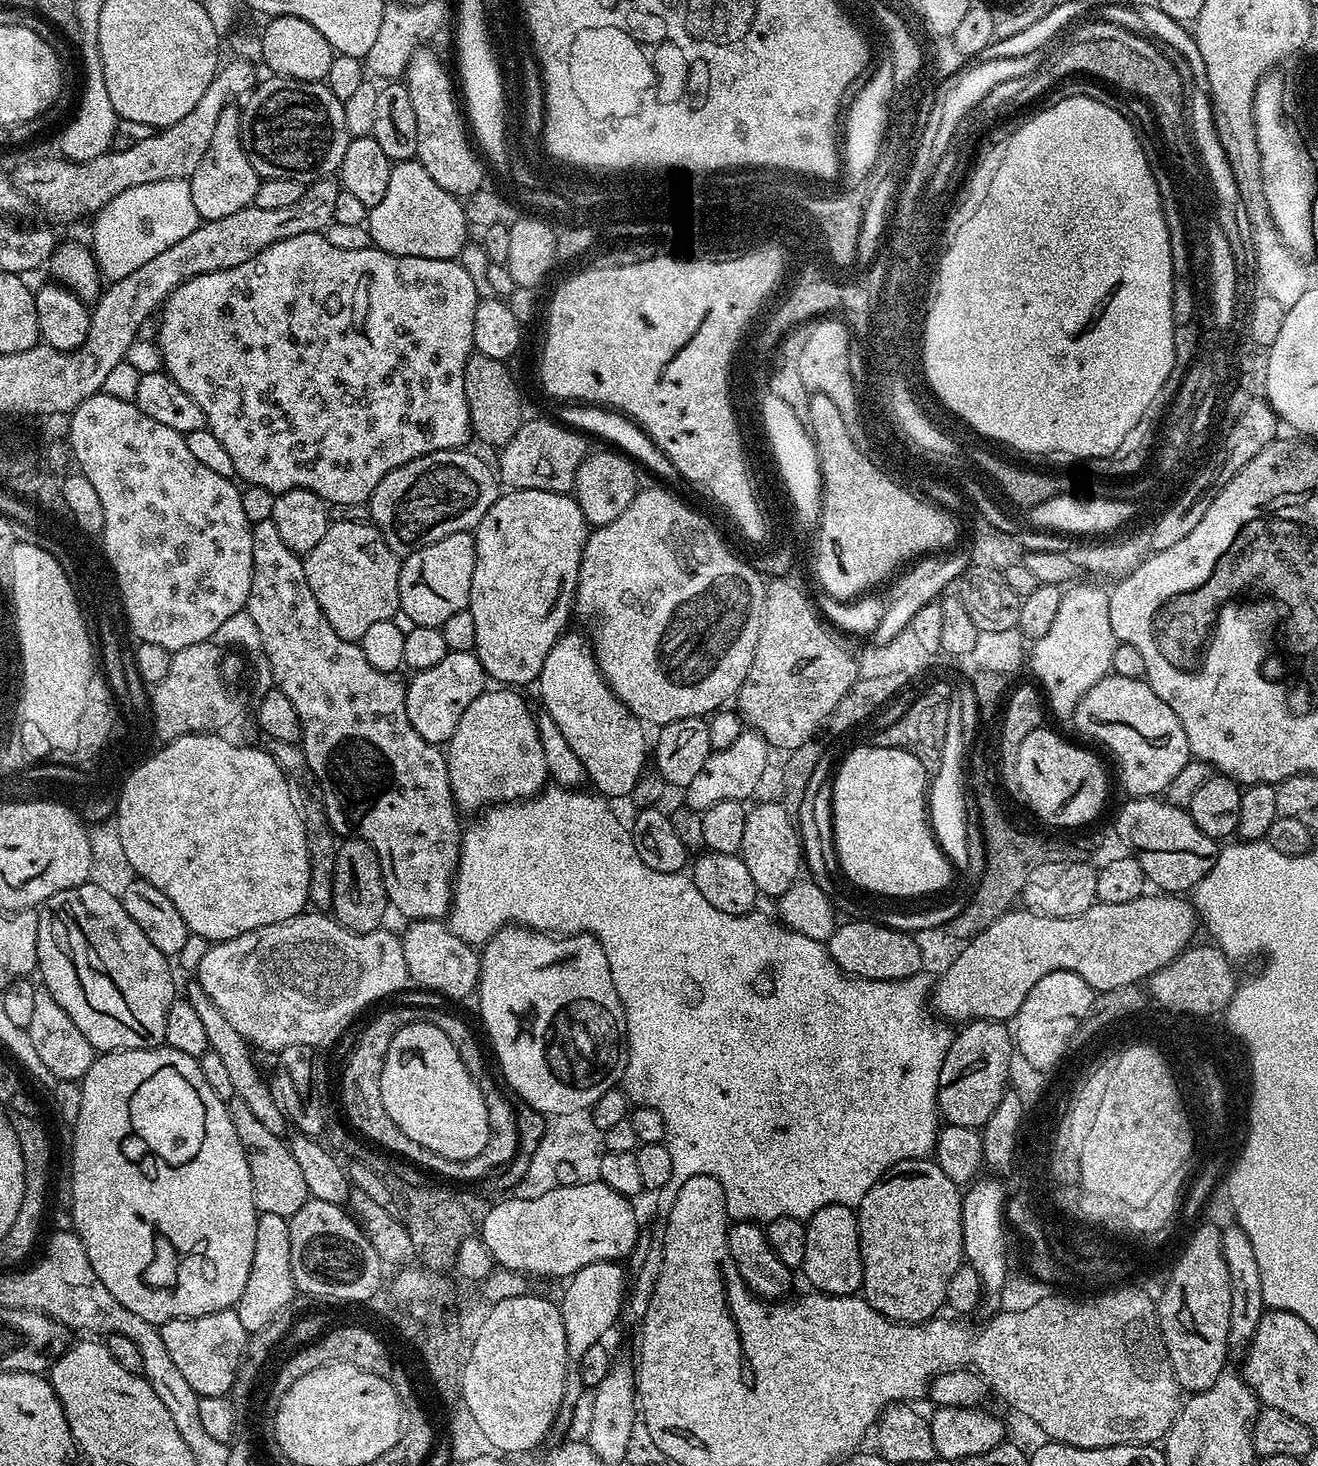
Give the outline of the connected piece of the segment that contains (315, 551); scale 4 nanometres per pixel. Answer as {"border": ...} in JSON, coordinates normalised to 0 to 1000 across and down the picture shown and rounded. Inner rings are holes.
{"border":[[[266,353],[256,354],[242,364],[240,372],[229,382],[231,398],[239,408],[246,425],[257,434],[272,435],[284,424],[297,423],[301,420],[303,409],[300,395],[303,385],[297,374],[287,372],[287,364],[281,357],[272,357]]]}

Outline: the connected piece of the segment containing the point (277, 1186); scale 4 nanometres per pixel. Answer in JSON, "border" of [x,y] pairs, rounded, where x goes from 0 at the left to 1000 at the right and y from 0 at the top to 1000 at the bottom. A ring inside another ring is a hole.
{"border":[[[181,749],[172,751],[173,759],[179,765],[179,773],[185,780],[185,786],[190,795],[191,804],[191,817],[194,821],[195,827],[211,828],[212,829],[222,829],[229,825],[231,821],[234,819],[232,804],[226,793],[223,793],[223,787],[213,776],[208,775],[190,760],[190,754]]]}

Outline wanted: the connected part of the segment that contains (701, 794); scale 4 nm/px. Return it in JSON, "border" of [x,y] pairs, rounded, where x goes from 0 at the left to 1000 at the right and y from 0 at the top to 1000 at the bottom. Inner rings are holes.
{"border":[[[570,498],[562,499],[555,509],[541,512],[540,515],[536,517],[536,523],[530,525],[527,533],[524,533],[522,537],[518,538],[517,543],[522,545],[520,546],[521,550],[533,555],[539,550],[545,550],[545,547],[567,546],[567,543],[573,542],[574,537],[576,536],[577,531],[583,524],[583,515],[584,515],[583,507],[575,500]]]}

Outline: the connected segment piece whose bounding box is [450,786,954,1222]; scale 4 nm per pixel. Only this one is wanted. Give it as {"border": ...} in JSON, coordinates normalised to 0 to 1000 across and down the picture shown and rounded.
{"border":[[[416,536],[406,544],[371,550],[362,562],[351,565],[349,587],[346,591],[346,599],[343,601],[341,632],[359,645],[366,645],[376,634],[383,632],[386,629],[414,636],[422,634],[419,633],[434,633],[452,639],[457,648],[460,648],[466,675],[469,675],[469,681],[473,687],[475,722],[472,726],[472,744],[480,754],[489,753],[502,760],[503,780],[508,784],[510,800],[506,810],[502,810],[499,814],[502,825],[509,824],[517,806],[525,802],[538,802],[548,809],[551,826],[556,833],[582,834],[591,829],[612,833],[624,823],[652,822],[657,812],[660,812],[660,809],[665,808],[671,800],[679,797],[685,791],[702,791],[710,782],[712,733],[724,704],[723,702],[712,701],[709,695],[701,696],[701,690],[698,690],[698,677],[684,668],[651,668],[644,666],[631,656],[623,642],[601,636],[586,626],[586,628],[584,626],[579,625],[577,621],[567,622],[565,625],[542,621],[542,618],[530,610],[530,604],[527,604],[524,597],[519,595],[502,596],[499,593],[493,593],[493,591],[484,585],[484,580],[481,580],[477,563],[473,562],[464,555],[461,549],[464,548],[458,542],[443,540]]]}

